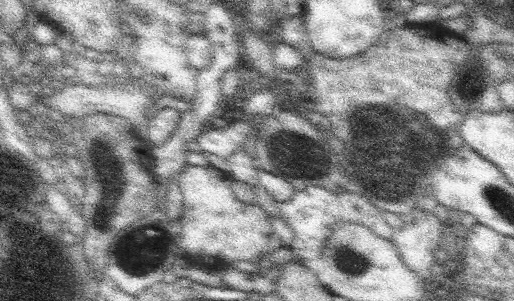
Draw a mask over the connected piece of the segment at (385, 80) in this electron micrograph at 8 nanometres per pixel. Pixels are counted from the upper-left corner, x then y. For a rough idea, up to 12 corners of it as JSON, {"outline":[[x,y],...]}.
{"outline":[[462,35],[312,55],[348,193],[406,219],[464,145]]}

